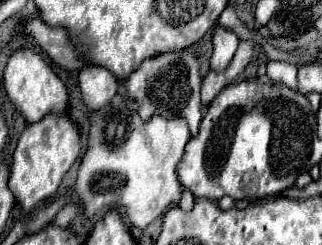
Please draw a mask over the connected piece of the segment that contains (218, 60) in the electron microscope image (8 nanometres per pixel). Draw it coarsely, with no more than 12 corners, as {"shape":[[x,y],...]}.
{"shape":[[217,24],[213,30],[211,68],[223,70],[231,62],[237,34]]}

